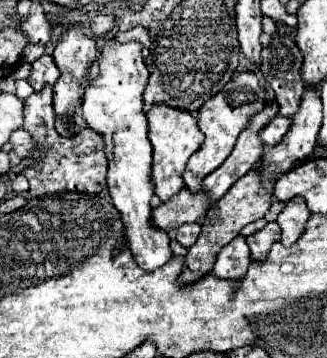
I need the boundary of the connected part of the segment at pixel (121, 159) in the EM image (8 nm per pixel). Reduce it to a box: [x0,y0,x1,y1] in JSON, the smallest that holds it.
[83,37,171,271]

